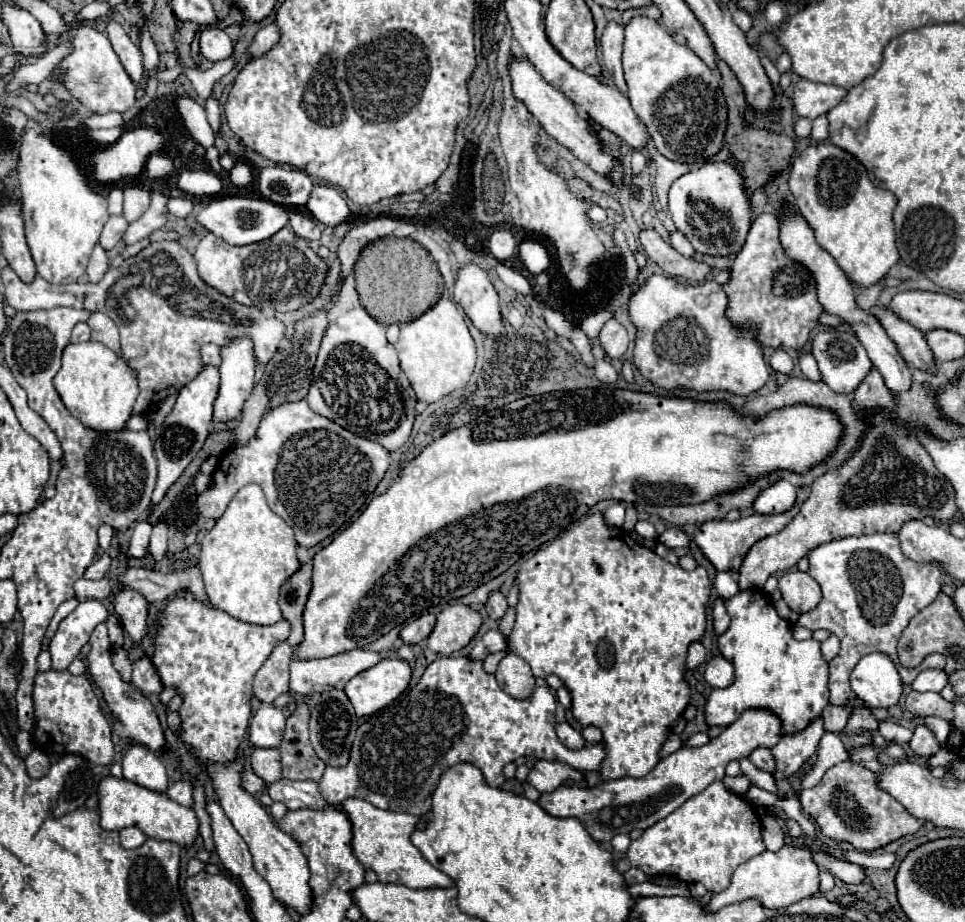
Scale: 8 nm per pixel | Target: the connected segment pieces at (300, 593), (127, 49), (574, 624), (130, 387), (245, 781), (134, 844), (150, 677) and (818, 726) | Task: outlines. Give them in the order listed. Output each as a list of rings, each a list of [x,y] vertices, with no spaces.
[[[302,564],[300,570],[286,580],[286,584],[280,590],[280,608],[286,620],[292,624],[292,632],[288,638],[288,644],[296,648],[304,638],[304,624],[302,624],[302,612],[304,604],[308,600],[308,594],[312,590],[312,566]]]
[[[114,20],[108,22],[108,38],[110,38],[112,48],[118,54],[124,70],[128,72],[132,82],[136,86],[140,86],[144,80],[144,64],[142,64],[140,48],[128,38],[128,34],[122,30],[122,26],[116,24]]]
[[[596,512],[596,514],[582,518],[574,528],[570,528],[560,538],[540,546],[528,560],[524,560],[520,564],[516,578],[520,582],[520,600],[516,604],[514,630],[508,636],[508,650],[518,654],[520,658],[524,658],[530,664],[534,676],[544,678],[544,676],[556,674],[564,682],[564,686],[568,688],[568,692],[572,696],[574,718],[584,728],[596,726],[602,730],[602,746],[604,746],[606,758],[600,764],[600,772],[598,772],[600,778],[614,780],[614,778],[622,778],[622,776],[632,776],[632,778],[646,776],[658,764],[658,760],[660,760],[658,752],[660,752],[662,744],[668,740],[672,724],[676,722],[676,718],[684,712],[684,708],[690,702],[690,686],[686,682],[686,654],[688,654],[688,644],[694,640],[700,640],[704,636],[704,628],[706,628],[706,606],[708,606],[710,594],[712,594],[712,584],[710,584],[706,570],[702,566],[698,566],[696,570],[688,572],[680,566],[674,566],[674,564],[662,560],[656,552],[634,542],[624,530],[608,528],[604,524],[604,516]]]
[[[78,342],[68,344],[62,352],[62,368],[54,376],[54,388],[68,408],[86,428],[96,432],[118,432],[124,428],[132,414],[134,400],[138,396],[138,382],[126,360],[116,356],[110,348],[100,342]]]
[[[244,772],[242,774],[242,788],[248,790],[250,794],[256,794],[260,790],[266,790],[266,782],[254,772]]]
[[[136,826],[122,828],[122,830],[120,830],[120,844],[122,844],[124,848],[138,848],[138,846],[144,844],[144,840],[146,840],[144,832],[138,830]]]
[[[142,658],[132,664],[132,684],[142,692],[162,692],[164,688],[150,658]]]
[[[822,718],[810,722],[802,732],[782,736],[780,742],[772,748],[772,756],[776,760],[774,780],[784,780],[794,776],[802,764],[816,752],[816,746],[824,734]]]

